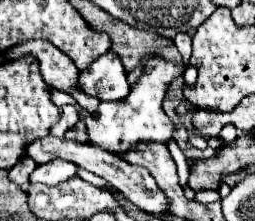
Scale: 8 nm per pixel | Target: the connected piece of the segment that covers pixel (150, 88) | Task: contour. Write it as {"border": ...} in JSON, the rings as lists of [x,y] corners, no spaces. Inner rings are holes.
{"border":[[[151,58],[147,62],[147,70],[143,72],[143,76],[139,78],[139,82],[131,88],[131,92],[127,94],[125,100],[119,102],[101,102],[97,112],[89,112],[87,108],[83,108],[79,102],[65,92],[53,90],[51,99],[58,107],[66,104],[71,104],[77,108],[79,118],[85,122],[87,128],[87,136],[89,136],[89,144],[101,146],[103,150],[111,152],[113,156],[123,156],[127,150],[137,148],[139,144],[169,144],[169,140],[175,134],[175,124],[169,120],[169,116],[163,110],[163,96],[165,90],[169,86],[169,82],[183,74],[185,66],[173,64],[173,62],[165,62],[161,58]]]}

